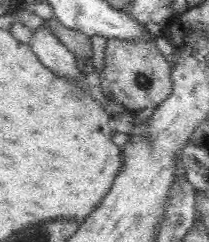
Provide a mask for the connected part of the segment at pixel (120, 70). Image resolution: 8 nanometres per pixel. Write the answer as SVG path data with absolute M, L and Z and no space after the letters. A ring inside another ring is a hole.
M146 27L142 30L142 40L126 40L125 38L111 38L107 40L104 51L104 67L98 72L99 87L108 100L122 104L129 111L140 111L145 108L155 110L156 106L172 92L172 79L170 79L170 64L160 49L156 47L155 33L148 31L145 38Z

